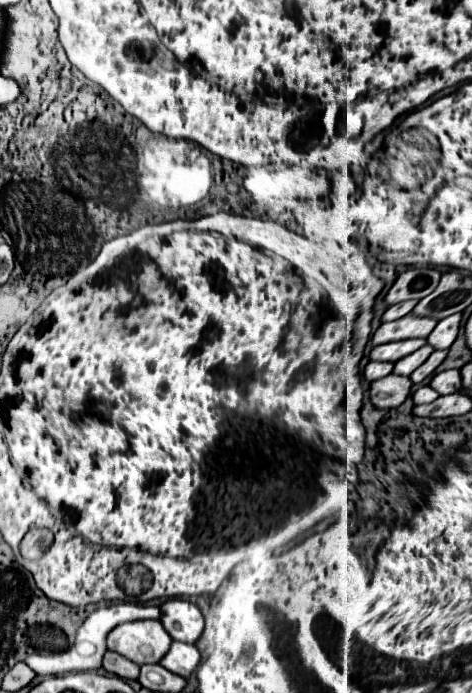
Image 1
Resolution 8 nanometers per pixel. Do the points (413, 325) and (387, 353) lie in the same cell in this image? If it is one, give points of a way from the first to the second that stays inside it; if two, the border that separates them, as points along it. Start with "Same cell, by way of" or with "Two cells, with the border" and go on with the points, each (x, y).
Two cells, with the border (374, 347), (385, 345), (389, 342), (398, 342), (401, 340), (410, 340), (413, 338), (427, 339)

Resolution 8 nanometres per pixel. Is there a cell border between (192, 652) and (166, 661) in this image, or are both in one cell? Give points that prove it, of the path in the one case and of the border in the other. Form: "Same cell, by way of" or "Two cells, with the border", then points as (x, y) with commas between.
Same cell, by way of (188, 651)

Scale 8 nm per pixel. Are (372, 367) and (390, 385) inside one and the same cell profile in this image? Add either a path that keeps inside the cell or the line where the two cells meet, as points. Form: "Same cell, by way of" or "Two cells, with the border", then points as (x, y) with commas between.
Two cells, with the border (369, 384), (376, 382), (377, 380), (383, 379), (385, 378), (385, 376), (389, 376), (389, 374), (392, 373)

